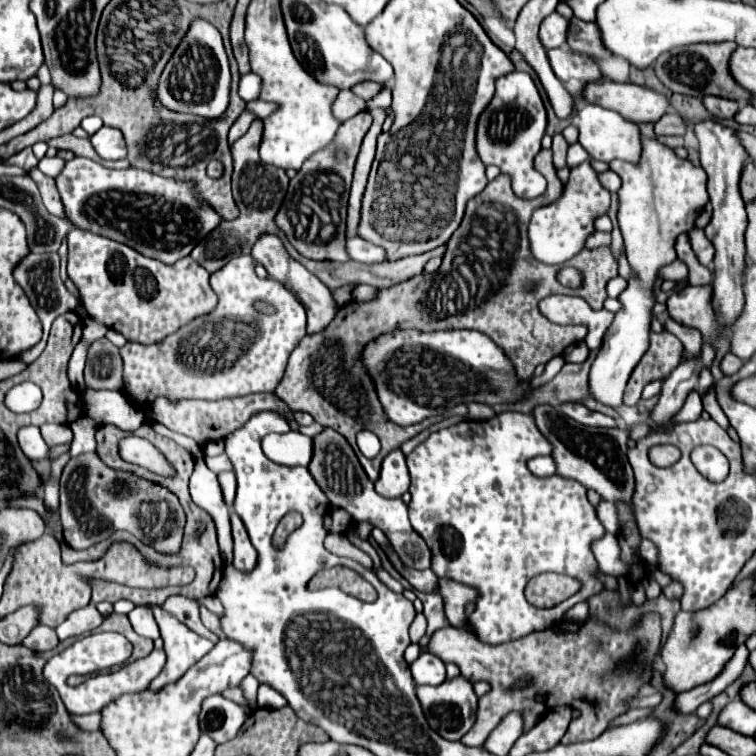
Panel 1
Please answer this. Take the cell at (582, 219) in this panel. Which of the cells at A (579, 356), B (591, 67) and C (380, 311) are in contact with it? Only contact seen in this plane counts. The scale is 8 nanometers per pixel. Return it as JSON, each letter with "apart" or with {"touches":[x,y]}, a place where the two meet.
{"A":"apart","B":"apart","C":{"touches":[528,237]}}

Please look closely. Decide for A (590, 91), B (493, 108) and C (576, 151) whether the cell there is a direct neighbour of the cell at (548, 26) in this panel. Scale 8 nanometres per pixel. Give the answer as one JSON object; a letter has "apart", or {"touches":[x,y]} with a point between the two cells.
{"A":"apart","B":"apart","C":"apart"}

